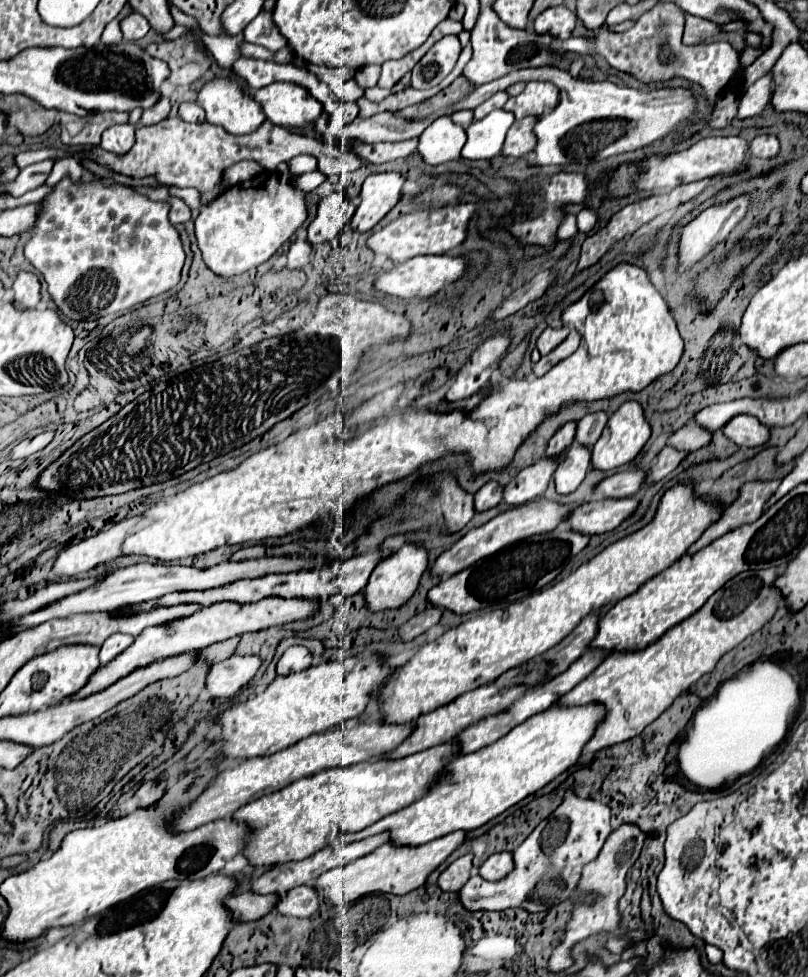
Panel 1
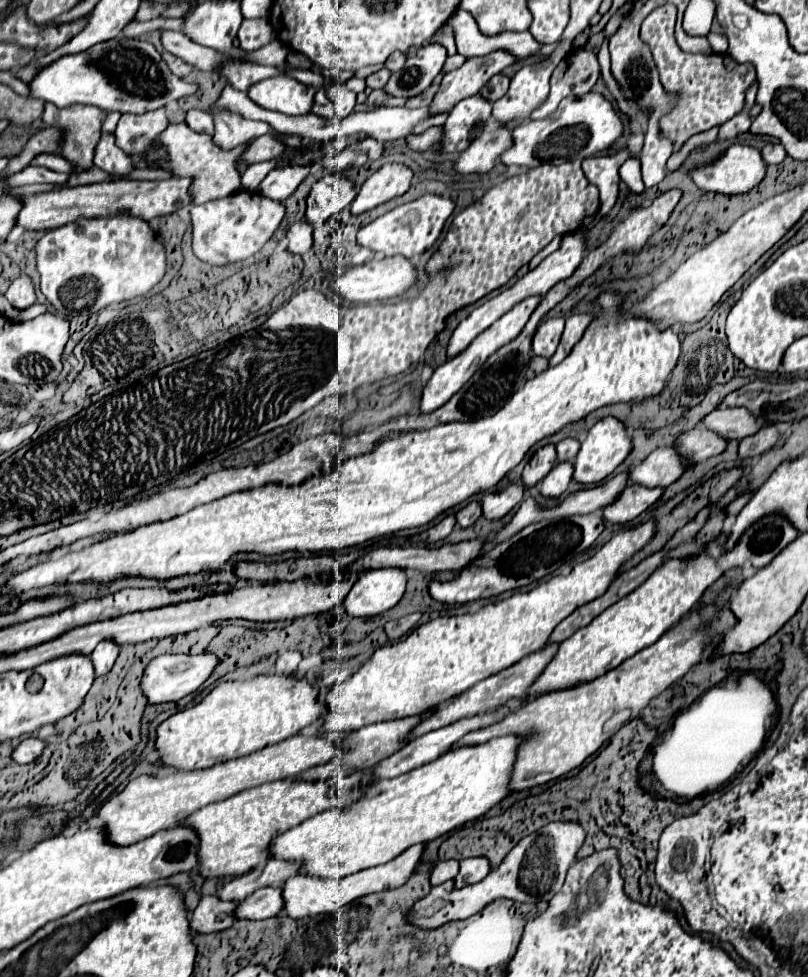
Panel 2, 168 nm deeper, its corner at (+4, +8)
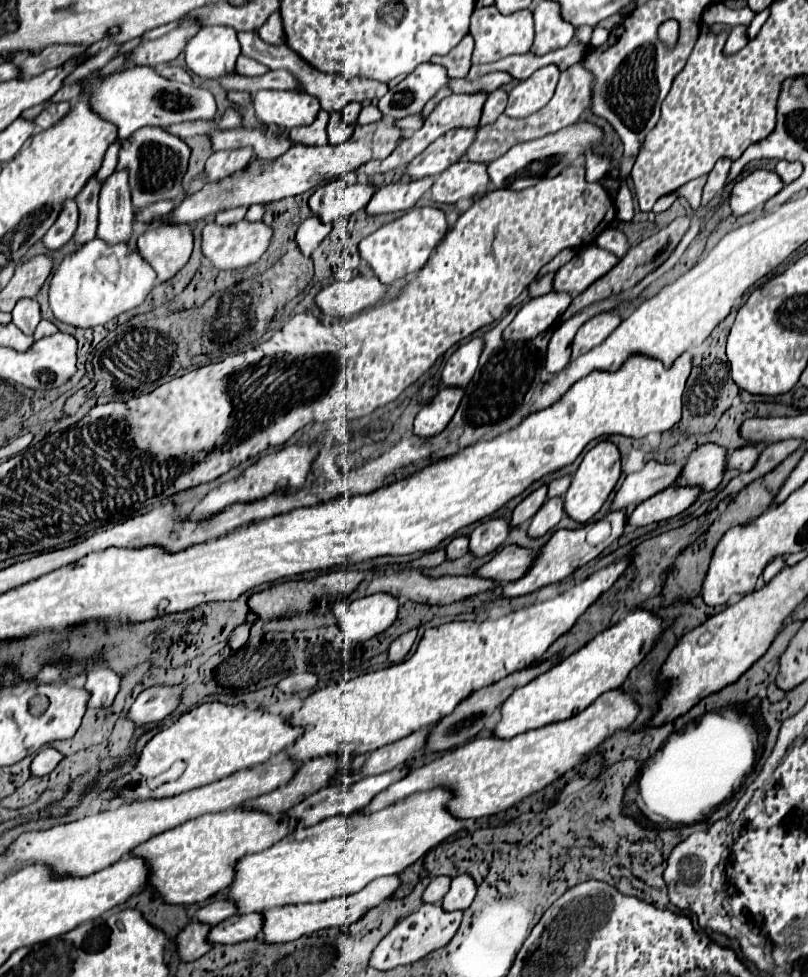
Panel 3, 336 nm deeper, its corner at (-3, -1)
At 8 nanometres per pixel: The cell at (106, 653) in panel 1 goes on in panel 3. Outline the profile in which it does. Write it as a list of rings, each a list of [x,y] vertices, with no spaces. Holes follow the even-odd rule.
[[[97,667],[87,673],[85,689],[91,691],[89,707],[107,707],[119,691],[119,675],[109,667]]]

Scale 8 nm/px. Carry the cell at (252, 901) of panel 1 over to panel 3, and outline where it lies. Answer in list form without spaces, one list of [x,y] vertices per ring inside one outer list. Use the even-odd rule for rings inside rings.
[[[191,921],[177,937],[179,961],[195,961],[201,955],[205,955],[213,947],[211,941],[207,941],[209,931],[211,931],[211,925]]]

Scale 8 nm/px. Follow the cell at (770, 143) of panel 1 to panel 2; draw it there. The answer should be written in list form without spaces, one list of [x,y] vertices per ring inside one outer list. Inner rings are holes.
[[[766,144],[762,150],[762,158],[766,164],[780,164],[786,158],[786,150],[782,144]]]

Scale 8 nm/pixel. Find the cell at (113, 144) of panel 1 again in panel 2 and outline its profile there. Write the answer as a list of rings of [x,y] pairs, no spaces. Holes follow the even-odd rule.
[[[104,134],[102,140],[96,146],[94,166],[108,174],[116,174],[120,178],[128,178],[128,174],[134,170],[132,158],[128,158],[118,146],[112,134]]]

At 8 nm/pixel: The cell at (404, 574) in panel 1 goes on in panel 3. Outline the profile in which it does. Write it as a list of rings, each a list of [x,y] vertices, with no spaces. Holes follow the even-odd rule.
[[[373,593],[355,599],[339,617],[345,641],[363,643],[389,629],[399,613],[397,597],[389,593]]]

